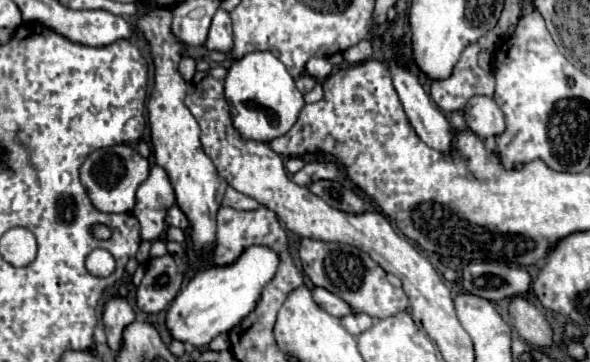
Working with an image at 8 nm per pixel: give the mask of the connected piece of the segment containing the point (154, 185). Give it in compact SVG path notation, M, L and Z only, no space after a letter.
M154 166L148 180L140 184L136 192L136 206L132 210L140 222L142 240L158 240L164 234L164 218L172 204L176 204L176 196L170 178L164 168Z

